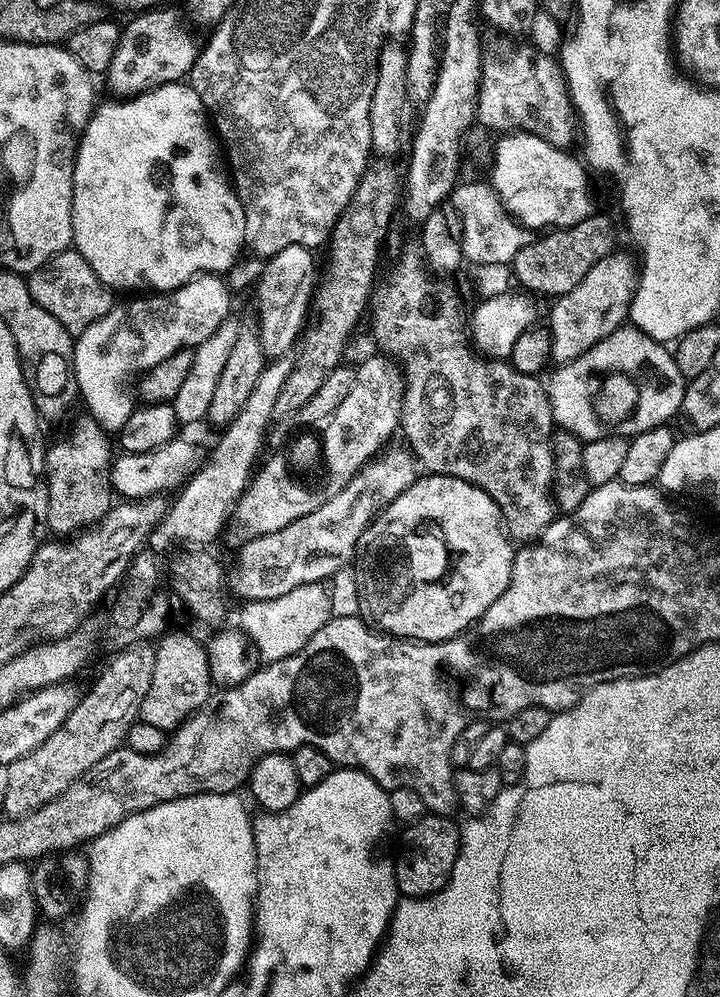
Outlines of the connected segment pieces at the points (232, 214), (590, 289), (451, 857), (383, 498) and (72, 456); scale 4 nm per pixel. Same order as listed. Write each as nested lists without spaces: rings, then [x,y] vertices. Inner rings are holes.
[[[177,82],[175,84],[163,84],[160,88],[152,88],[149,92],[141,92],[131,98],[112,98],[109,104],[104,104],[95,109],[88,125],[84,128],[84,134],[80,138],[80,146],[76,149],[76,165],[74,166],[74,174],[72,175],[72,244],[75,251],[82,254],[82,258],[86,258],[86,262],[90,262],[90,266],[94,270],[94,274],[98,274],[98,278],[104,284],[113,290],[119,288],[144,288],[140,290],[155,290],[156,292],[171,292],[174,288],[180,288],[186,281],[194,279],[195,276],[201,274],[224,274],[236,263],[241,255],[242,249],[245,247],[244,235],[246,234],[246,218],[242,210],[242,202],[236,197],[236,189],[230,183],[229,177],[226,175],[225,169],[222,167],[222,160],[216,157],[216,148],[218,152],[218,144],[214,139],[213,129],[210,127],[210,117],[204,110],[204,104],[198,98],[198,94],[187,83]]]
[[[620,250],[602,258],[595,264],[565,296],[555,297],[552,308],[552,357],[557,365],[567,364],[568,361],[586,354],[596,343],[602,342],[617,328],[629,319],[632,306],[632,295],[636,292],[638,283],[638,268],[628,256],[623,256]]]
[[[429,814],[403,829],[400,857],[397,855],[394,860],[396,887],[401,897],[432,896],[446,887],[460,849],[460,828],[452,825],[452,822],[449,817]]]
[[[407,447],[391,448],[373,456],[346,487],[331,493],[318,510],[297,516],[290,526],[282,526],[282,530],[248,539],[236,568],[236,592],[241,601],[288,595],[303,584],[327,581],[327,576],[355,561],[368,525],[418,478],[418,461],[412,452]]]
[[[82,414],[57,444],[47,445],[43,479],[48,485],[48,526],[53,533],[75,534],[98,523],[112,509],[114,451],[108,440],[109,433],[101,424],[92,415]]]

